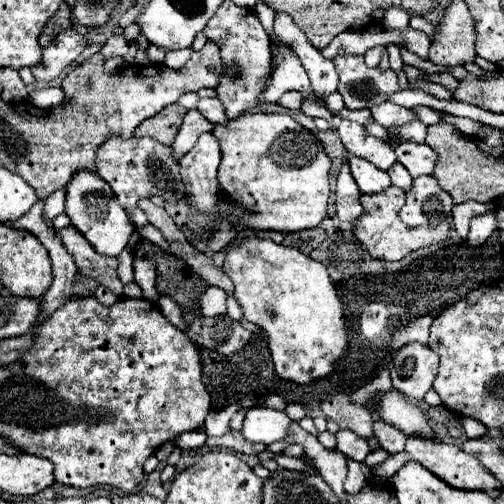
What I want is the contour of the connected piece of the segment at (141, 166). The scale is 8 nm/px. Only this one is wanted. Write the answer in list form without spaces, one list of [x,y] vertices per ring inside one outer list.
[[[111,136],[111,140],[105,140],[99,146],[99,152],[95,152],[95,156],[97,156],[97,172],[103,176],[103,180],[109,182],[119,204],[125,210],[137,208],[139,200],[151,196],[161,196],[165,202],[185,202],[187,198],[187,194],[183,192],[179,162],[175,160],[173,152],[169,150],[169,146],[159,144],[149,136],[143,138]]]

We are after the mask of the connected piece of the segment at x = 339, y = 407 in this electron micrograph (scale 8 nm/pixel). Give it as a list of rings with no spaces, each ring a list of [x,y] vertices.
[[[335,394],[321,402],[323,414],[339,424],[341,430],[351,430],[357,436],[369,440],[373,438],[373,418],[367,408],[351,402],[347,394]]]

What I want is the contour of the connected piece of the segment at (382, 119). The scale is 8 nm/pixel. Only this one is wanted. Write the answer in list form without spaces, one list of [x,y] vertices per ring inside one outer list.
[[[391,102],[377,104],[375,108],[371,108],[371,114],[373,114],[373,118],[375,118],[381,126],[385,126],[385,128],[389,128],[389,126],[393,126],[393,124],[405,124],[405,122],[411,122],[411,120],[413,120],[413,118],[399,118],[401,110],[399,110],[397,104],[391,104]]]

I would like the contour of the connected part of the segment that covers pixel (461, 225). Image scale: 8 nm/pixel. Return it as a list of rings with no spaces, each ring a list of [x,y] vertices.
[[[463,202],[463,204],[455,204],[451,210],[451,218],[453,218],[453,226],[457,230],[457,234],[461,238],[467,238],[469,232],[469,220],[473,216],[479,216],[483,212],[487,212],[489,206],[487,204],[479,204],[479,202]]]

